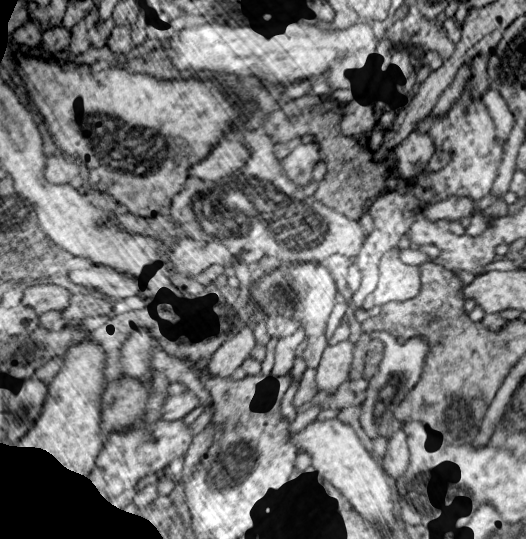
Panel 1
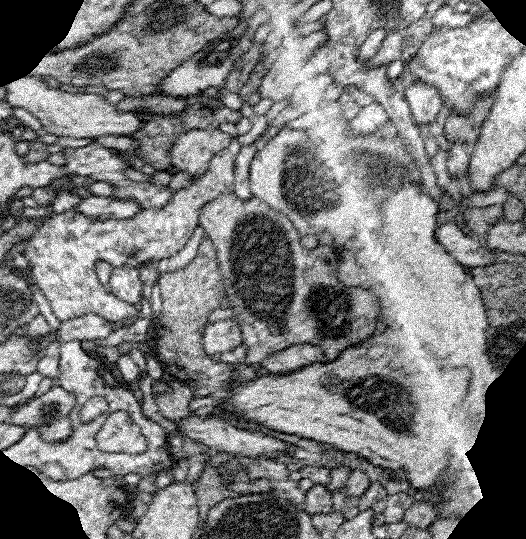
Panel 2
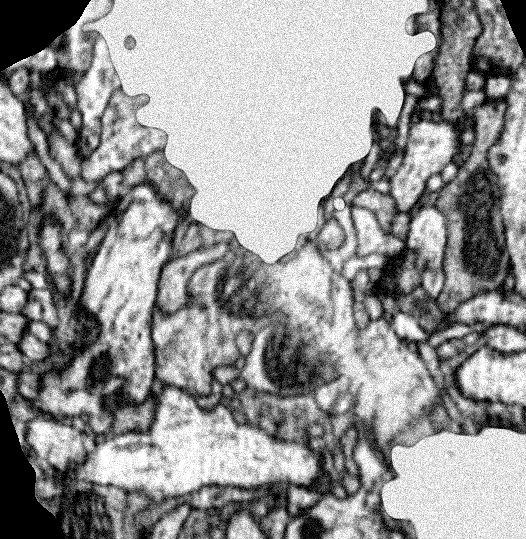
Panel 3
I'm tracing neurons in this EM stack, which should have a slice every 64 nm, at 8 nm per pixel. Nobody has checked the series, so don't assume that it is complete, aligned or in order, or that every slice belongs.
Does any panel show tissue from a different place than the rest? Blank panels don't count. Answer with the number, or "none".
none

